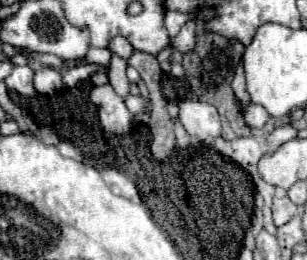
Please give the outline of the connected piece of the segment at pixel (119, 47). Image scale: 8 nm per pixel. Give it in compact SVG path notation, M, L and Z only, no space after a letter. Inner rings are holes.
M122 36L112 38L112 44L110 44L108 48L110 48L110 52L112 52L112 54L118 54L118 56L120 56L120 58L124 58L124 60L128 60L128 58L132 56L132 52L134 52L132 44L130 44L128 40L124 40Z

